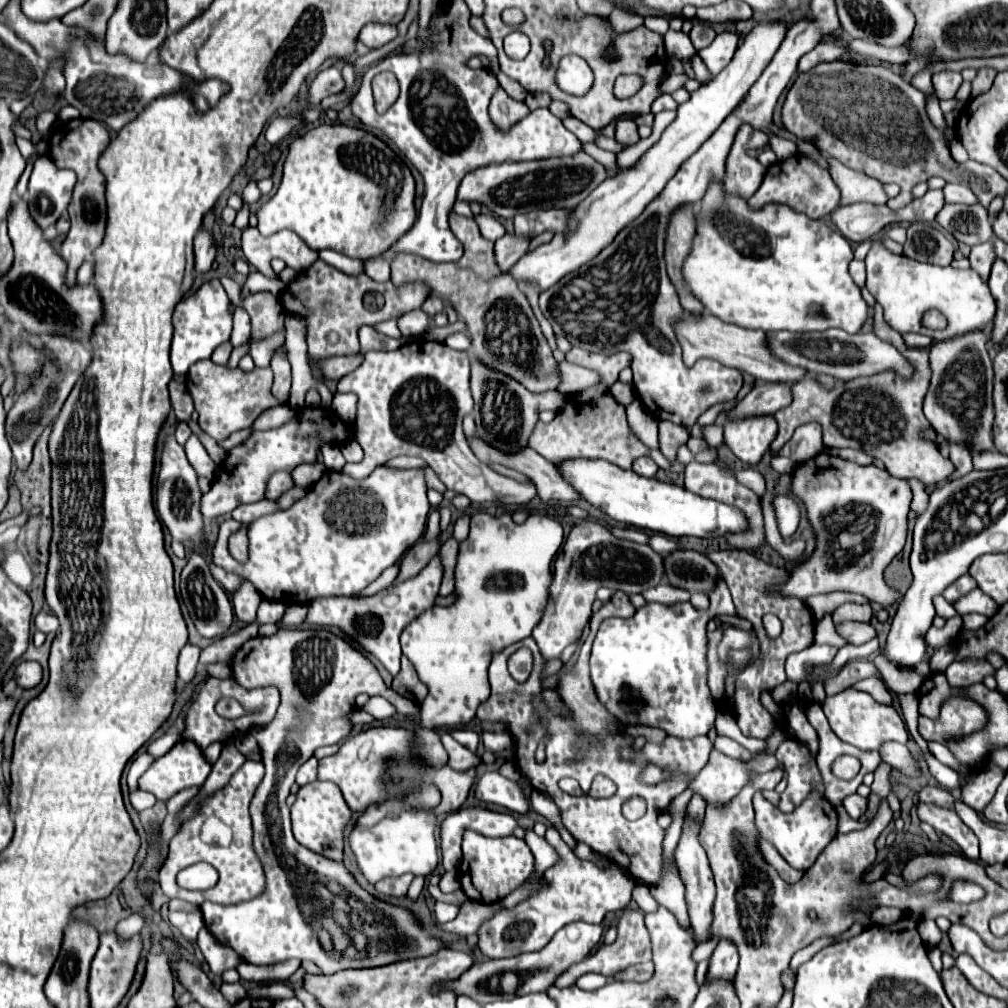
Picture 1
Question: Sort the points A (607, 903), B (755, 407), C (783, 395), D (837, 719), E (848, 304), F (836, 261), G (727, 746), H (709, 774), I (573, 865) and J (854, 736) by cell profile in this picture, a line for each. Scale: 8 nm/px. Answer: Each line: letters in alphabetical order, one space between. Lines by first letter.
A I
B C
D J
E F
G
H

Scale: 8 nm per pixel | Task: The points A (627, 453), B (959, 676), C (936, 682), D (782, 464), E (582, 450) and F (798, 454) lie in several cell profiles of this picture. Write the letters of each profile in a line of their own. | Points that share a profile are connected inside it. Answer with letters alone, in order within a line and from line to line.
A E
B
C
D
F

